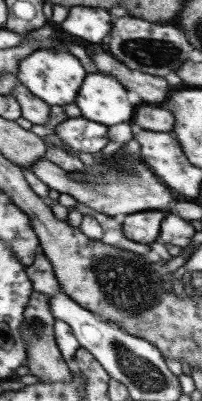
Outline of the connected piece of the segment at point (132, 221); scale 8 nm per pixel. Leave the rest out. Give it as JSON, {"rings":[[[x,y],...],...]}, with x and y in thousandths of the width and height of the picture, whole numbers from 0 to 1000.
{"rings":[[[772,524],[614,536],[599,556],[609,589],[653,603],[743,608],[782,599],[787,569],[807,544],[812,529],[772,529]]]}

